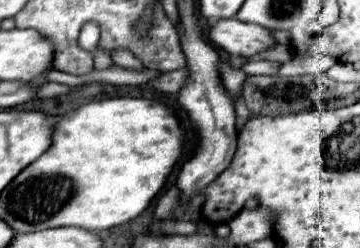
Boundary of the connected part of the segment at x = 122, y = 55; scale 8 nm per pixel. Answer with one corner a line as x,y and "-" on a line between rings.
117,50
117,52
113,54
113,62
115,62
117,66
129,68
129,70
141,70
141,68
143,68
143,64
141,64
131,52
127,52
127,50

